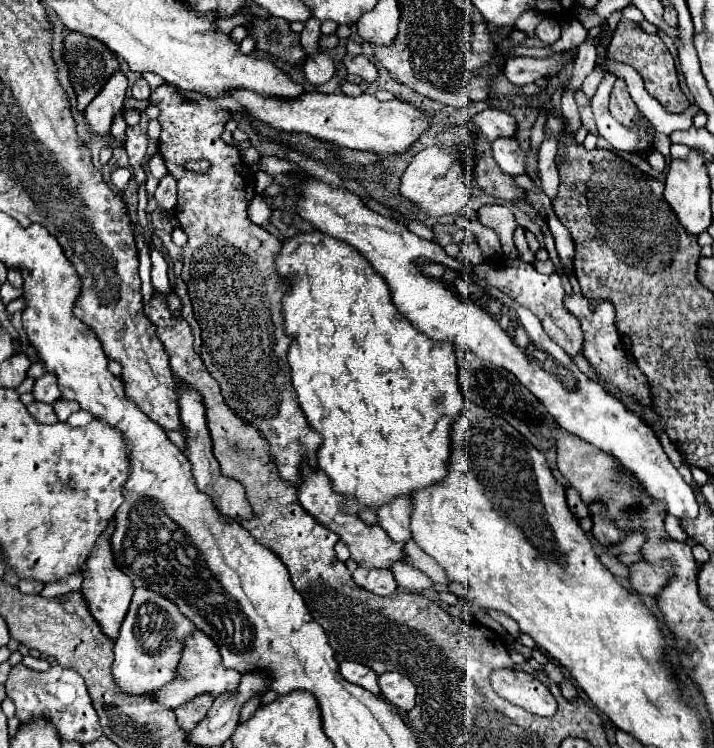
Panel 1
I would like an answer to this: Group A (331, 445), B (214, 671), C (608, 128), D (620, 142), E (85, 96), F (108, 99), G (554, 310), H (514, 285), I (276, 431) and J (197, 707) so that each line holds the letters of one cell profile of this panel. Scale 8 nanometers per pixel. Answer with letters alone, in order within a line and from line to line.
A
B
C D
E
F
G H
I
J

